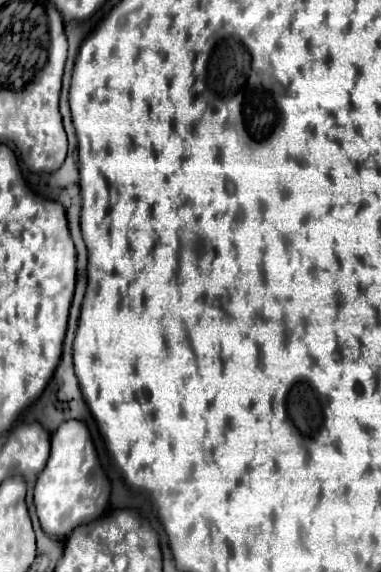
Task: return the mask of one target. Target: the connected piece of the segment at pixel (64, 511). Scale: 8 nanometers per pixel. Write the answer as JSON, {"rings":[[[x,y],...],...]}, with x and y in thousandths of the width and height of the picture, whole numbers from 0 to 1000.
{"rings":[[[171,736],[134,760],[134,795],[123,816],[108,823],[92,848],[92,890],[108,914],[108,925],[139,942],[176,942],[176,935],[218,918],[260,907],[286,876],[286,837],[260,816],[255,792],[223,740],[213,736]]]}

